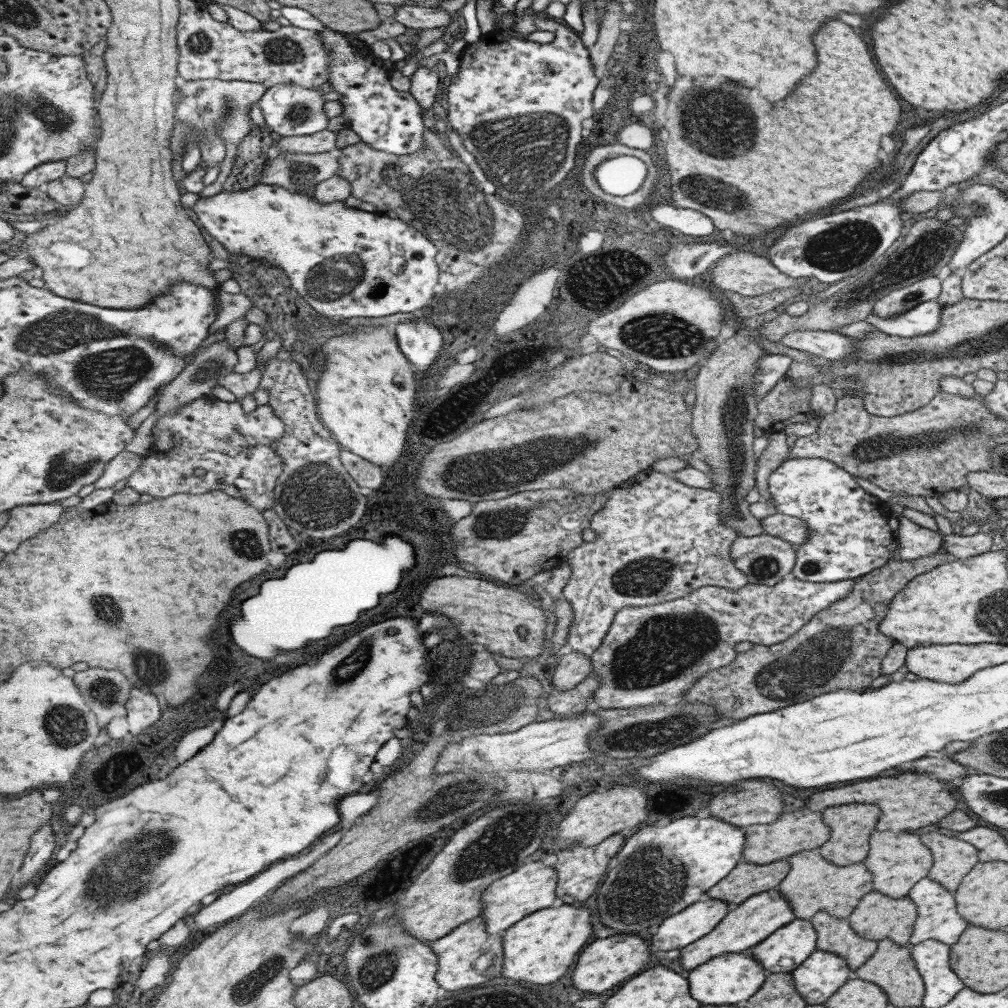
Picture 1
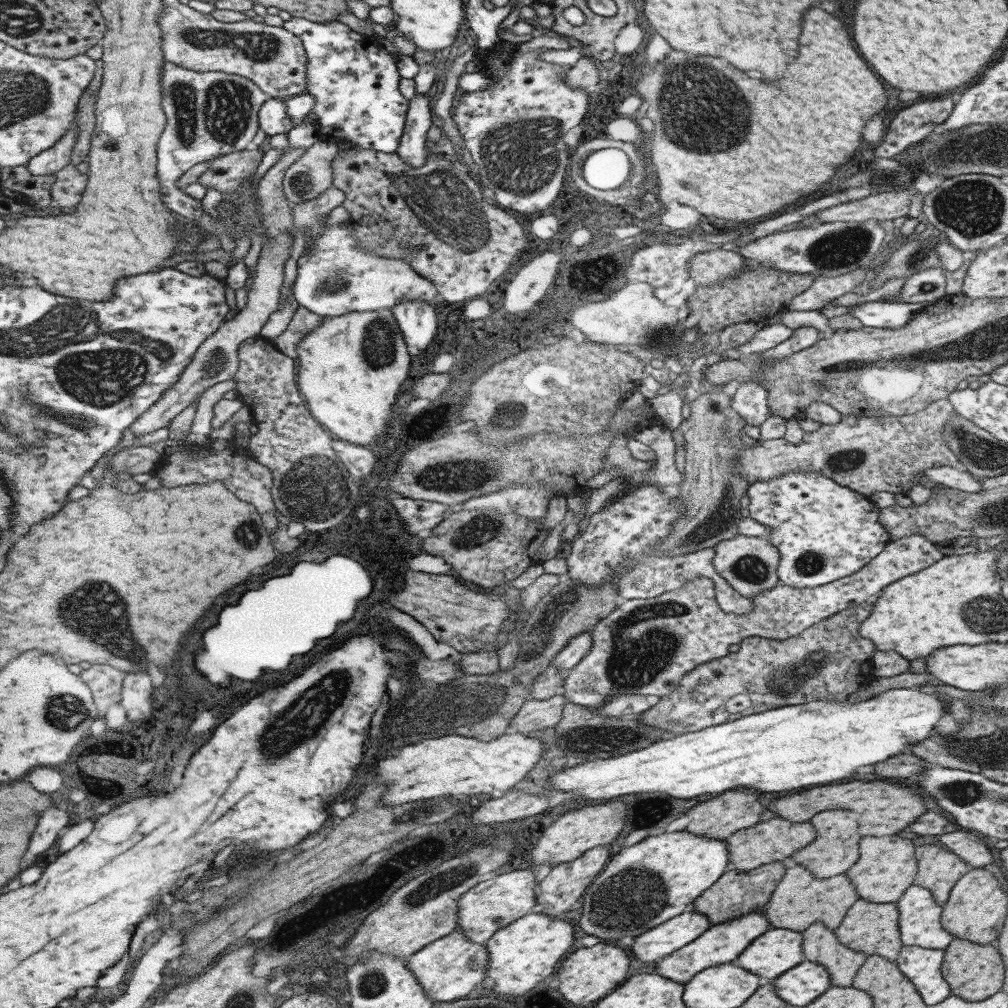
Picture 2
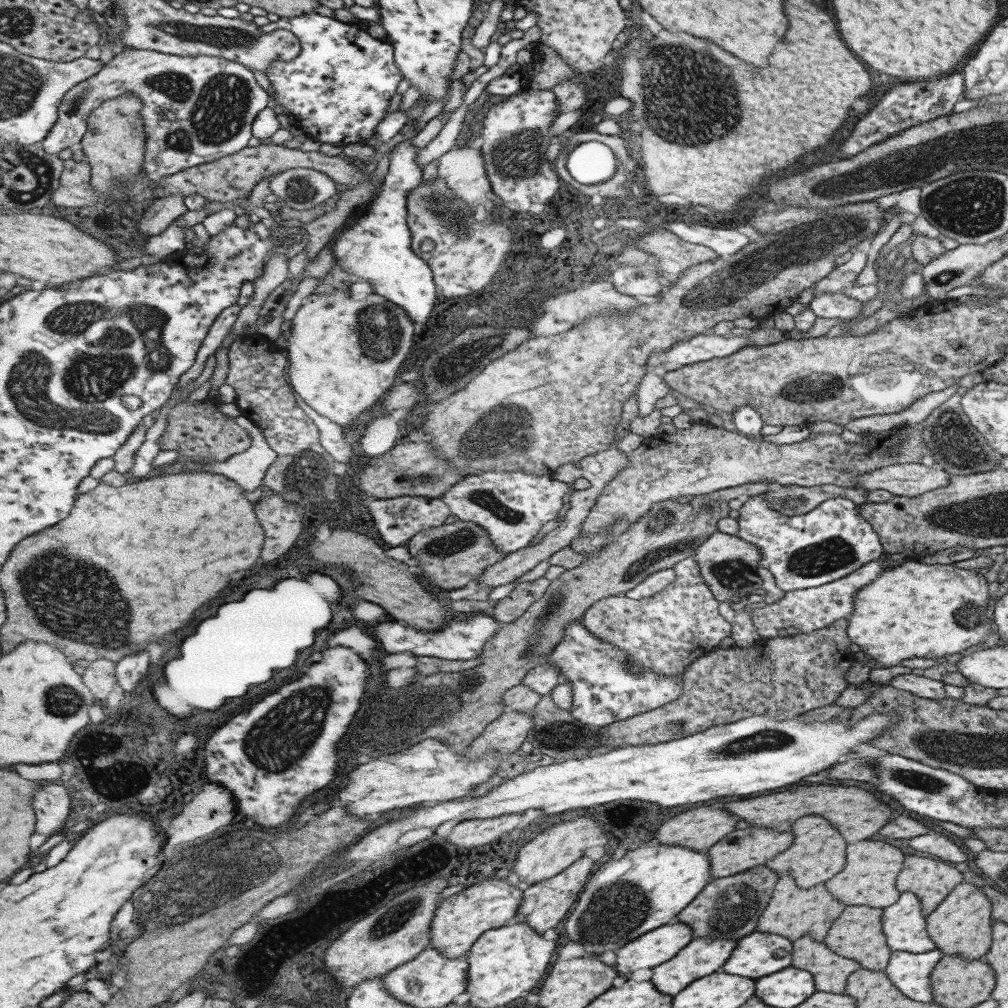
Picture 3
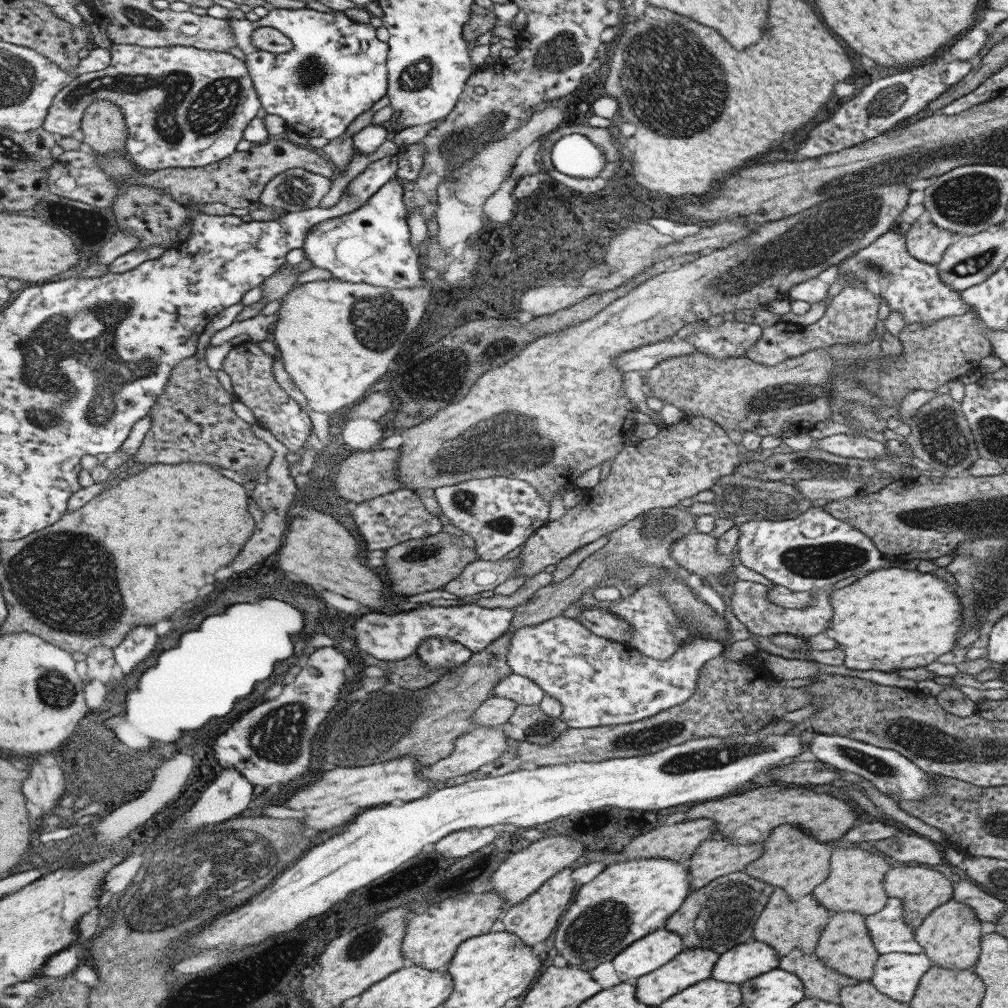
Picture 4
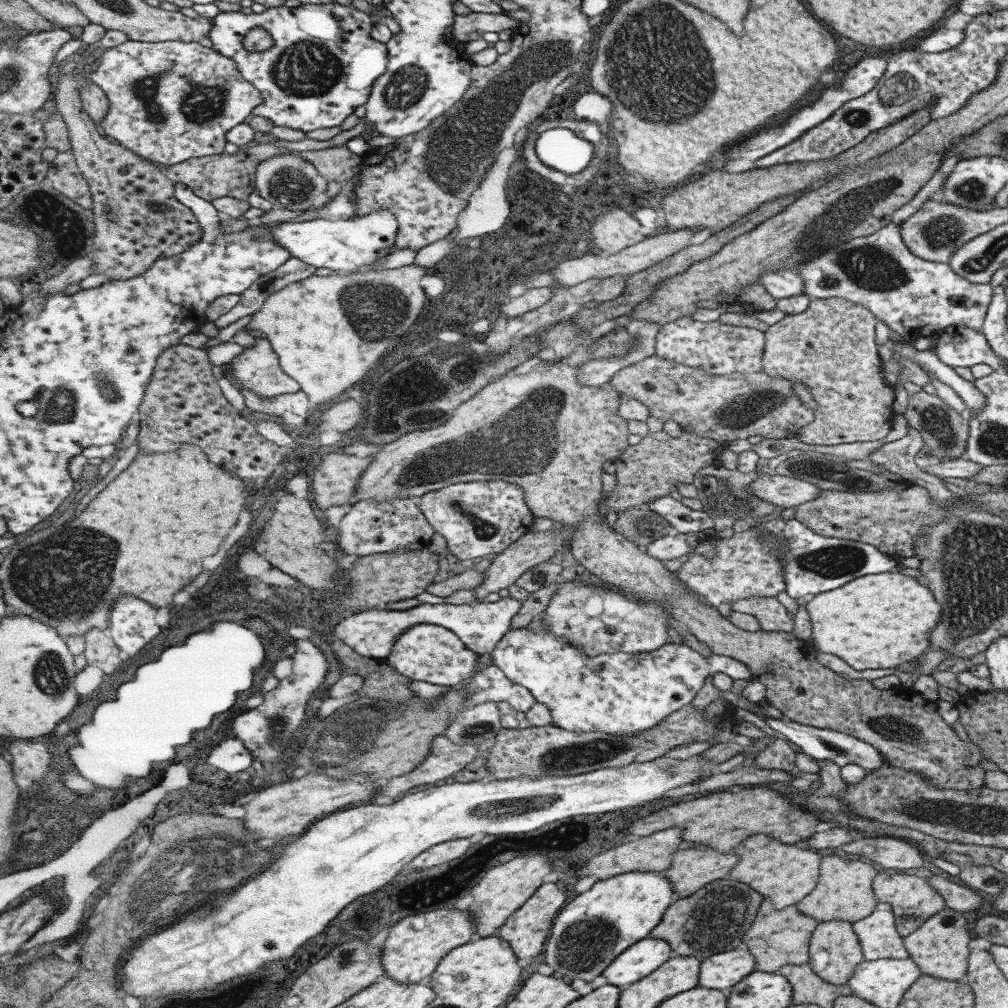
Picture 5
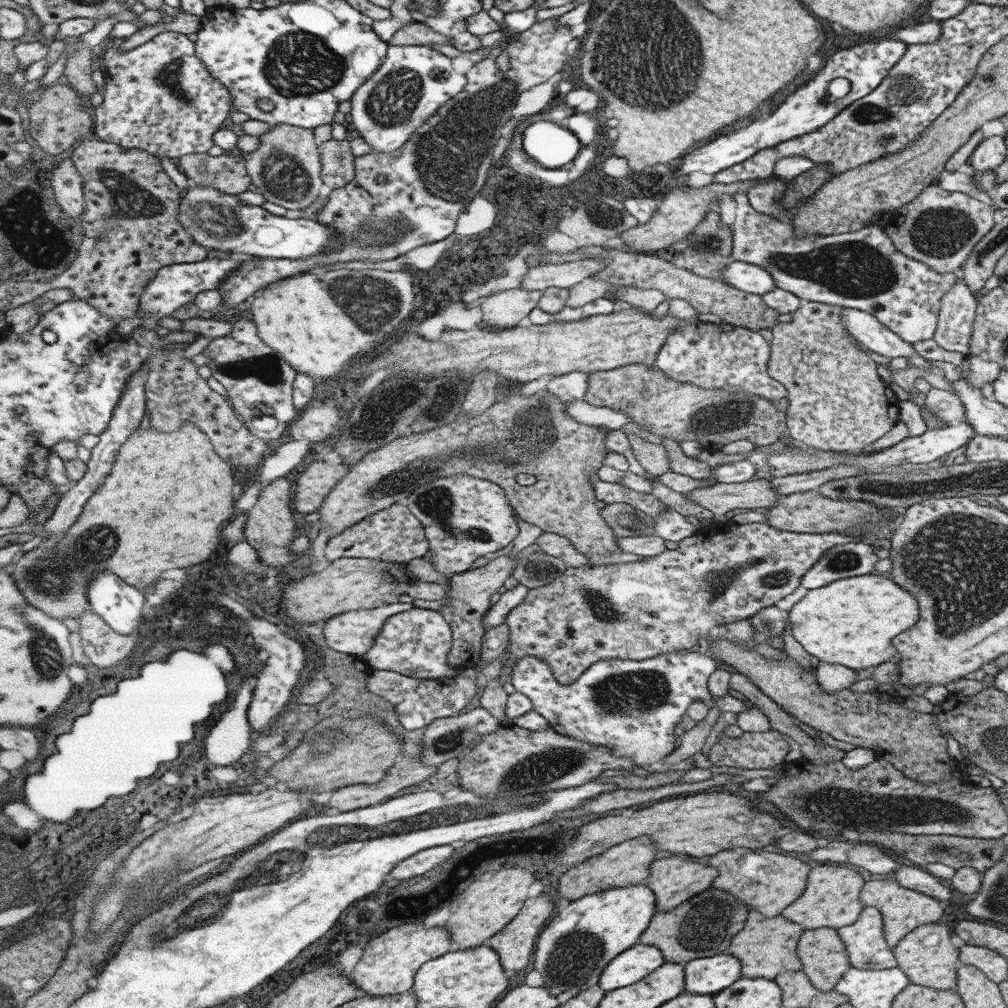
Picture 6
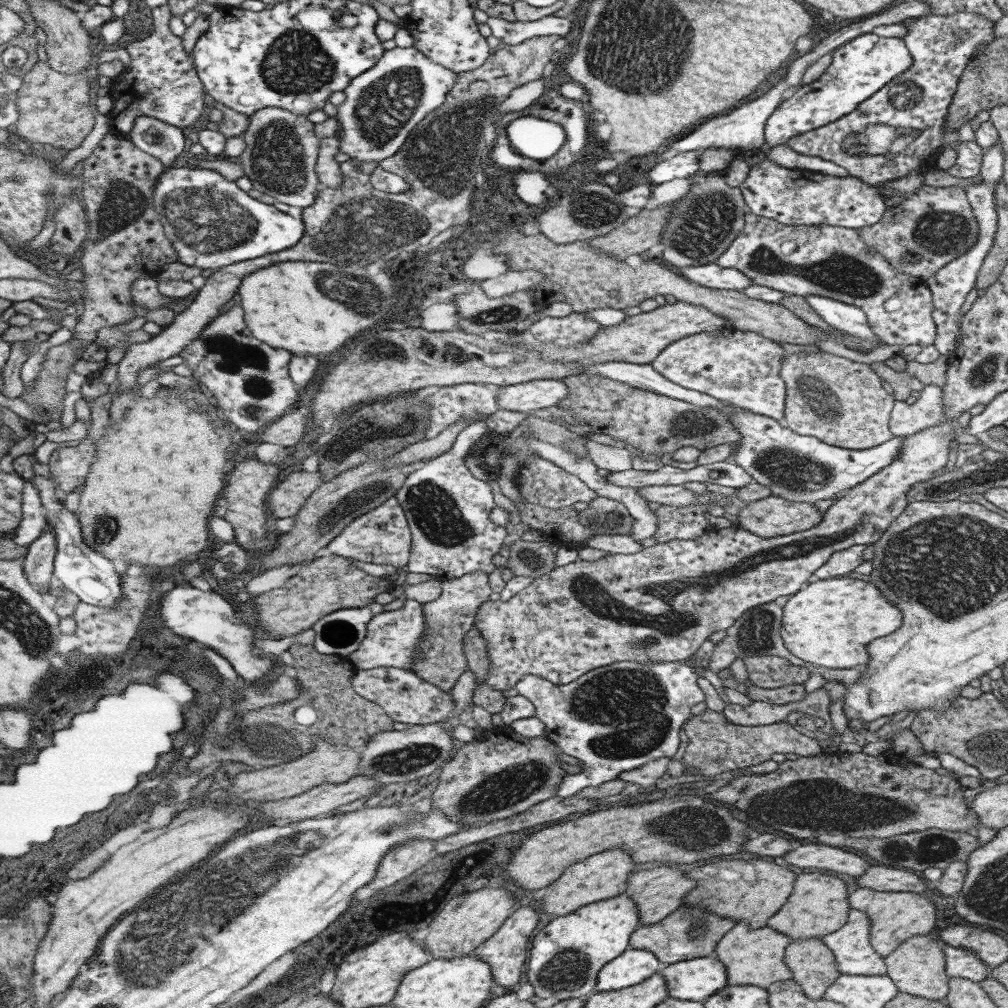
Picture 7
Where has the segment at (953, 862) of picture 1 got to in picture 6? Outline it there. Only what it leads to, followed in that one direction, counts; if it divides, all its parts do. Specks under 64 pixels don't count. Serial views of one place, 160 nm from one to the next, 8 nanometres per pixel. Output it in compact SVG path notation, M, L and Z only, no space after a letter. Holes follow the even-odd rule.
M896 880L865 881L860 888L858 897L864 907L876 908L881 913L883 938L891 948L906 933L911 932L911 930L918 926L936 922L936 920L941 919L942 915L945 914L943 907L941 908L941 901L930 896L925 896L925 894L921 894L920 892L909 890L908 888L901 888Z

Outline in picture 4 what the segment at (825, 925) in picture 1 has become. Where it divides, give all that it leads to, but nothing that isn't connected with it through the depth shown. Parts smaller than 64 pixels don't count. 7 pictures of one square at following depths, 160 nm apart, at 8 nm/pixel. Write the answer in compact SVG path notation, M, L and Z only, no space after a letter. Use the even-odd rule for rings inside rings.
M798 948L780 957L778 967L799 978L803 985L804 998L816 998L823 1002L836 1002L841 988L858 982L855 978L830 970L814 953L805 954Z

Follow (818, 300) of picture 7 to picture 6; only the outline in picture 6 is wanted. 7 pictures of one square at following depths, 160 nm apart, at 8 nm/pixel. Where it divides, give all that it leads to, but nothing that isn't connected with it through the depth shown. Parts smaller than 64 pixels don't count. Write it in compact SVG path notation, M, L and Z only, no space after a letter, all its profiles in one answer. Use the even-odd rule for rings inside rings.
M840 308L840 322L844 329L859 343L870 351L887 358L903 356L909 365L922 369L930 369L928 360L919 357L909 342L903 342L897 334L887 330L874 316L862 310Z

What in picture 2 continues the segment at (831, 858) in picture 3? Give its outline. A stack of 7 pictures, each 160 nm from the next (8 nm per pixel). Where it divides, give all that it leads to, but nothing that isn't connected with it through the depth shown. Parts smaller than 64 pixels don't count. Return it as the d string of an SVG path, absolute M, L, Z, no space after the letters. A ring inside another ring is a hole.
M824 810L809 818L808 823L815 828L814 839L807 843L805 848L797 850L786 860L787 864L800 864L804 866L815 878L829 878L836 874L843 874L850 866L855 864L859 857L858 842L861 838L857 832L858 813L851 810Z

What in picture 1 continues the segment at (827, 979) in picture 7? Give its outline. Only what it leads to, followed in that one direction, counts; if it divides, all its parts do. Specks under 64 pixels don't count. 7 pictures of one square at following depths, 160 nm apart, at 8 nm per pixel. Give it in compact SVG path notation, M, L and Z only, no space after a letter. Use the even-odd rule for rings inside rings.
M871 890L860 898L846 919L854 933L861 938L873 941L890 938L895 944L906 944L916 919L916 908L913 901L906 896L889 898L880 892Z

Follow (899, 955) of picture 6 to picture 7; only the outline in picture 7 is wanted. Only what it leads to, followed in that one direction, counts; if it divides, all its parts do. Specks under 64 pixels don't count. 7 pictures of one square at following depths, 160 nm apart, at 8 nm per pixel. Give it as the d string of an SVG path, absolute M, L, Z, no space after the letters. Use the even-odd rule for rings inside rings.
M916 934L904 940L884 957L886 977L893 981L898 992L918 996L925 1000L942 1001L948 991L948 976L944 971L944 952L937 946L937 941L927 934Z

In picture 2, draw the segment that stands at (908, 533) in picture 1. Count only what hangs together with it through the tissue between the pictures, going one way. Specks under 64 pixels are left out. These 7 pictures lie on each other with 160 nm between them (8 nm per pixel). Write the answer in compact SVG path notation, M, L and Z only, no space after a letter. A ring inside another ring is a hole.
M918 534L902 536L886 543L884 549L850 576L813 588L776 585L748 599L751 611L745 615L723 613L709 578L691 578L682 588L654 600L621 601L618 608L594 625L595 644L589 654L569 671L564 697L569 703L587 707L604 705L615 695L644 694L662 698L673 693L679 680L694 666L721 658L729 644L745 638L784 640L795 637L812 625L875 598L887 584L915 574L942 557L937 544Z

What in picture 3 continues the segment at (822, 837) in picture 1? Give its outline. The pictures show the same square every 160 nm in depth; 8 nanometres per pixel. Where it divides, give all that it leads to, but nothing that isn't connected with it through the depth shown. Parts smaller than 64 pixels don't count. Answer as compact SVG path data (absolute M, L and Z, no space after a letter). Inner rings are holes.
M758 826L745 827L739 830L728 832L720 838L713 846L705 850L710 856L710 878L721 878L727 875L734 875L741 871L748 870L754 866L762 865L770 858L787 850L792 843L792 834L789 830L779 832L773 828L759 828Z

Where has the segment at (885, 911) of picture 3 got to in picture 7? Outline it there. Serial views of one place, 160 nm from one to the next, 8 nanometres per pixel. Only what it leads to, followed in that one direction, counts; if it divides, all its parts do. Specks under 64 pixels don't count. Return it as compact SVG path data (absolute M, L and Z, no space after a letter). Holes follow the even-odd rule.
M849 909L846 921L835 932L820 937L823 944L831 950L835 957L836 969L839 975L885 975L884 957L879 956L868 941L870 922L868 916L861 910Z

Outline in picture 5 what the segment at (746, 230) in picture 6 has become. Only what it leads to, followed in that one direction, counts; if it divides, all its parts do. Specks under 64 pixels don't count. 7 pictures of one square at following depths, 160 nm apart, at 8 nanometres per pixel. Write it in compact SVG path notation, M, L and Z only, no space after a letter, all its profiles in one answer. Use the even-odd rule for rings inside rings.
M889 223L873 234L853 238L847 242L833 245L811 255L796 266L796 274L803 281L802 292L817 298L839 297L866 308L877 319L888 326L891 332L910 339L931 336L949 325L963 325L980 331L987 307L991 302L992 288L987 283L972 283L955 274L947 263L929 262L911 254L899 235L899 226Z

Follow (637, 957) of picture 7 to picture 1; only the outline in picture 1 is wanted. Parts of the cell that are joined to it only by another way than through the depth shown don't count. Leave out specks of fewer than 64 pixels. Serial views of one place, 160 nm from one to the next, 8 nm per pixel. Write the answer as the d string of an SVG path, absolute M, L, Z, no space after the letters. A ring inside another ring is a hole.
M701 898L662 921L654 929L650 944L653 949L663 952L682 949L710 933L731 908L734 908L733 904L724 900Z

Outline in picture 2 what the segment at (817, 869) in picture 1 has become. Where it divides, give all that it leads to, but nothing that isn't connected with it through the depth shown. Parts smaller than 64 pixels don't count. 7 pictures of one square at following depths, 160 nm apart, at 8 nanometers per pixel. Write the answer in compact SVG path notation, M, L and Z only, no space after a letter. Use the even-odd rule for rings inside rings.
M787 864L763 911L771 928L802 933L811 923L819 921L825 928L834 930L857 899L855 889L845 873L829 878L815 878L804 866Z

